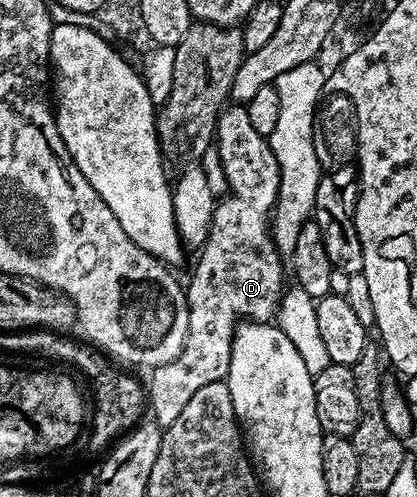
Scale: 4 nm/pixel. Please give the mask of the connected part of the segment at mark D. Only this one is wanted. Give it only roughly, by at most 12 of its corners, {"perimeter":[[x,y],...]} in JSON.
{"perimeter":[[243,104],[216,119],[228,194],[186,281],[188,334],[146,380],[170,427],[223,381],[241,319],[271,322],[286,265],[280,168]]}

